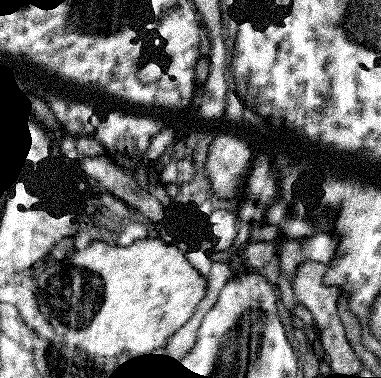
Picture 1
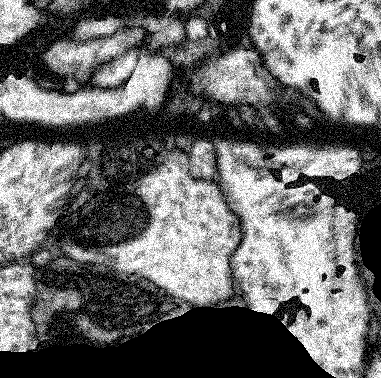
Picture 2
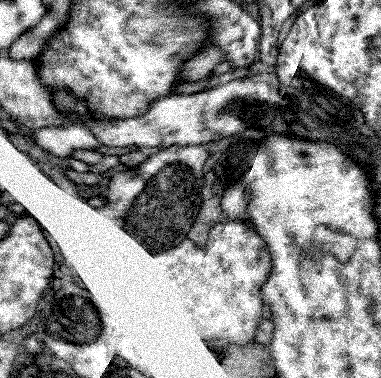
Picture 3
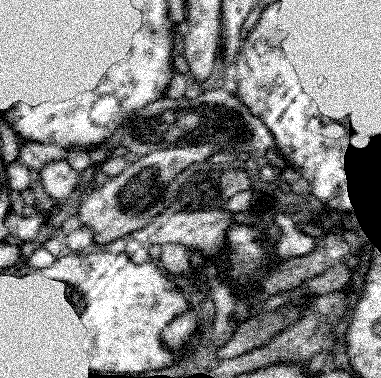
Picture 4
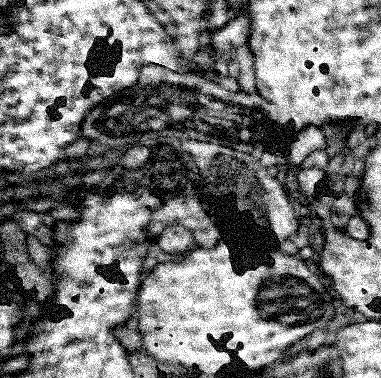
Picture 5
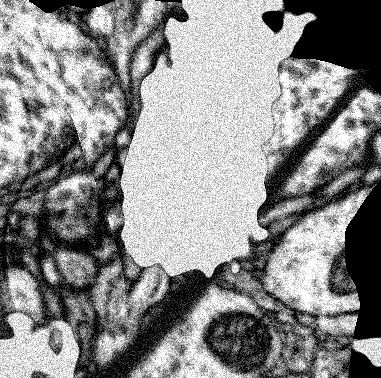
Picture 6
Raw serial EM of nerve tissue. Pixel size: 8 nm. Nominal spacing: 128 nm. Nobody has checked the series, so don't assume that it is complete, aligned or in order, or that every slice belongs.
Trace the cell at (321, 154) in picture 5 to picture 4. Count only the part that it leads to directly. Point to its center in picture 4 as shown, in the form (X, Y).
(33, 155)

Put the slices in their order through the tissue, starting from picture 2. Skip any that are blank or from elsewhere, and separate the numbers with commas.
2, 3, 5, 4, 6, 1

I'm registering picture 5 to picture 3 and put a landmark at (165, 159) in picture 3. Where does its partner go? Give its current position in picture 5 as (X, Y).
(246, 154)

